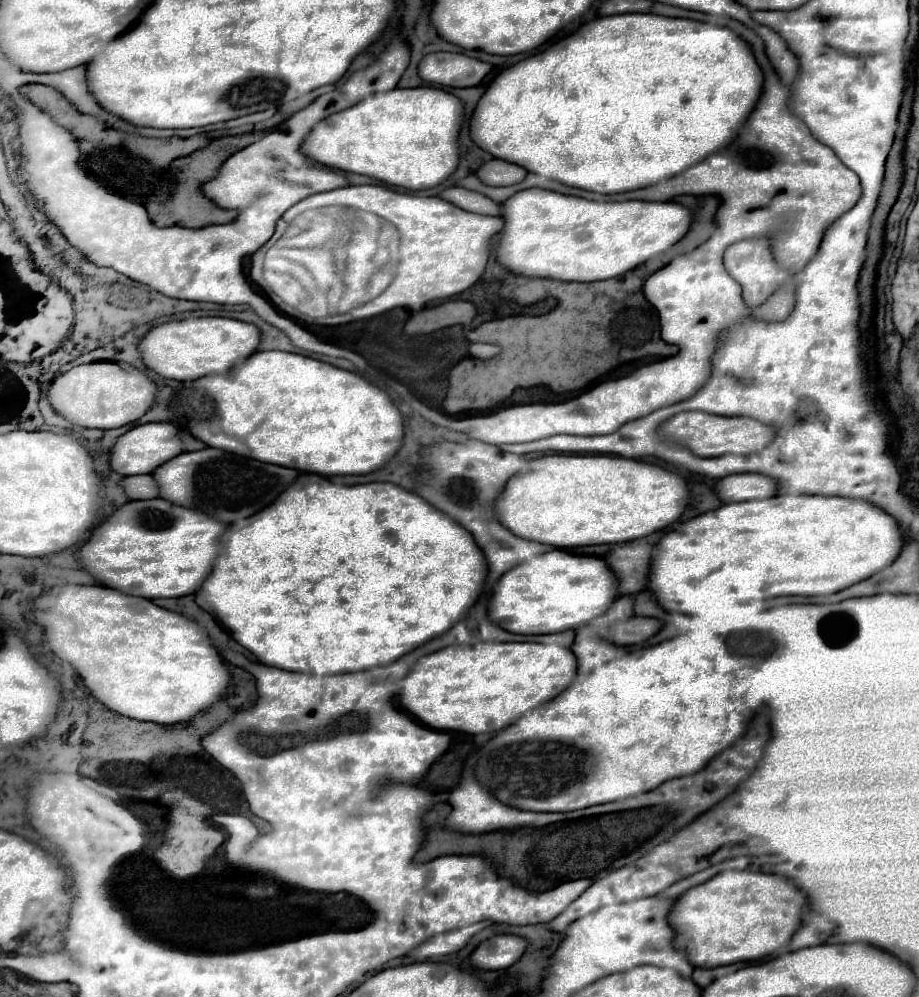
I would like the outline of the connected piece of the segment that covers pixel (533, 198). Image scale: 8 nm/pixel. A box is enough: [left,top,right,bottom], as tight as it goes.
[497,189,691,281]

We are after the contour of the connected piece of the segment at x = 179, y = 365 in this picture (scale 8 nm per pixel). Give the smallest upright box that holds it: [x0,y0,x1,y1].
[139,317,261,381]

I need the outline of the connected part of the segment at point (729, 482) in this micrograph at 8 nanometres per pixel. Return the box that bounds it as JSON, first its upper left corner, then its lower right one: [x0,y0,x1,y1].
[717,473,777,503]

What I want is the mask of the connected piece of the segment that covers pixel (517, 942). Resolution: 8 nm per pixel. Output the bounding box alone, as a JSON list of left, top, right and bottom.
[471,935,529,971]

